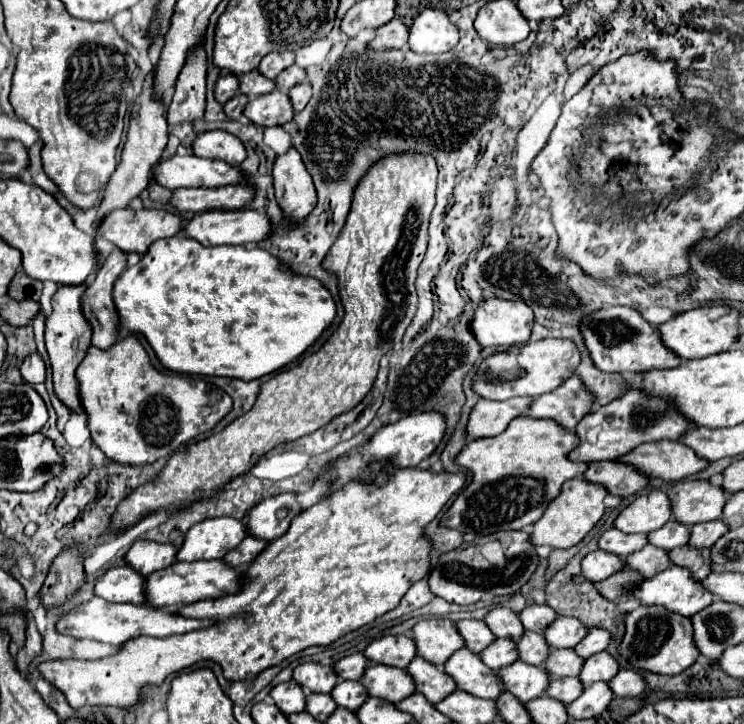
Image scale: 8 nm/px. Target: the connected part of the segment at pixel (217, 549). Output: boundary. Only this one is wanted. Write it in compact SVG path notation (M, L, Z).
M207 518L189 528L183 546L177 552L177 560L215 560L223 558L231 548L235 548L247 532L245 522L235 518Z

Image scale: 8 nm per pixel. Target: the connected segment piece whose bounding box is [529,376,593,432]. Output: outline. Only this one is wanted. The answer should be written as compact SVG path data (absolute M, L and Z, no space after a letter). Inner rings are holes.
M571 376L551 394L535 398L529 408L529 418L555 420L561 428L573 432L577 422L591 410L591 406L591 394L583 388L579 376Z

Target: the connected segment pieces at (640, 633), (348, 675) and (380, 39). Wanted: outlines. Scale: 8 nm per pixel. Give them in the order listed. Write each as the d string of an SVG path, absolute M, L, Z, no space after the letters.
M645 604L627 614L627 632L619 646L619 652L641 670L651 670L669 676L687 670L699 656L699 650L693 644L691 618L667 612L667 608Z
M357 652L357 654L345 656L343 660L339 660L335 664L335 672L343 680L361 680L367 666L369 666L369 660L365 656L361 656L361 652Z
M393 18L391 22L377 28L377 38L369 46L373 50L403 48L407 44L407 32L409 32L409 28L399 18Z

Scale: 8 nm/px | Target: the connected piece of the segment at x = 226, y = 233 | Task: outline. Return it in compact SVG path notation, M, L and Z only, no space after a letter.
M209 210L193 216L183 226L183 232L203 246L245 246L249 242L261 242L271 232L271 224L257 210Z

